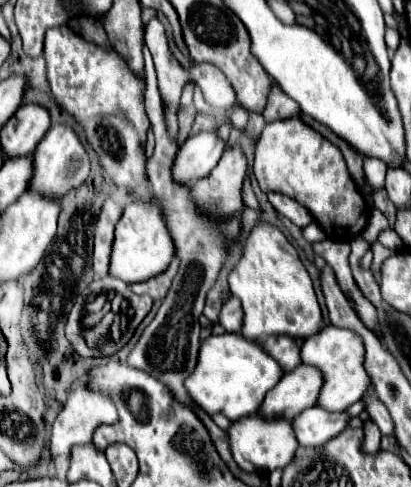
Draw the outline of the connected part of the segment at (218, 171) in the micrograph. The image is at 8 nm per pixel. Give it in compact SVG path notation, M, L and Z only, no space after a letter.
M238 145L228 147L218 165L210 171L210 175L200 179L192 187L192 199L212 219L222 219L240 213L242 211L240 189L246 171L248 161L244 151Z

